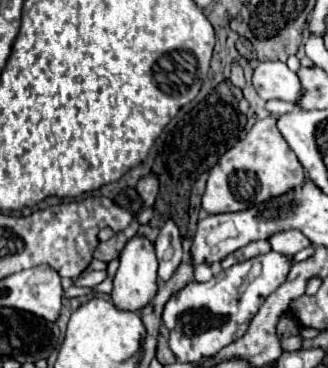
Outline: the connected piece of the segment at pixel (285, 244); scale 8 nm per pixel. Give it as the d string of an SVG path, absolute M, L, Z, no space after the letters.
M282 231L282 233L272 235L268 241L272 245L272 251L276 251L280 255L288 255L288 257L292 257L298 251L312 245L308 241L308 237L304 237L304 233L300 233L300 231Z

